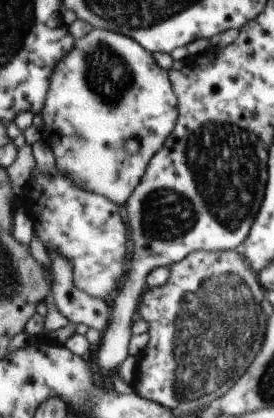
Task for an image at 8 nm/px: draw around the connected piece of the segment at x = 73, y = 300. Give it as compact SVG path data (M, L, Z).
M50 248L48 256L52 262L53 281L50 300L70 323L86 324L101 333L110 324L110 308L100 296L91 296L78 290L73 282L74 266L60 252Z

